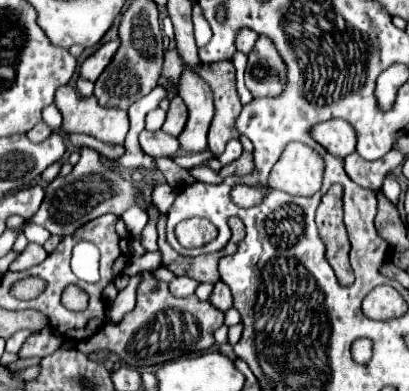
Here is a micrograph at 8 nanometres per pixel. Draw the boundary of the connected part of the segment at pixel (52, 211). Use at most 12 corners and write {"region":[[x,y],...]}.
{"region":[[94,149],[48,185],[32,223],[72,235],[104,213],[138,205],[130,179]]}

